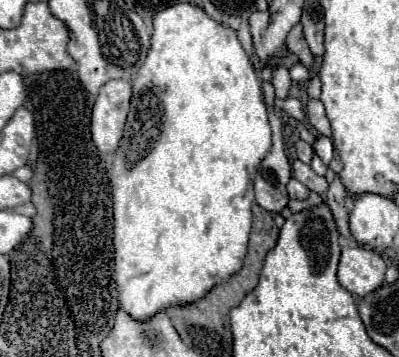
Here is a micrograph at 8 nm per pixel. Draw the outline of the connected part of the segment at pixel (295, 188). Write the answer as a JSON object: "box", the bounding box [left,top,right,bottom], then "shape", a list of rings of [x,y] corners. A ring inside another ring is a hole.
{"box":[288,179,310,199],"shape":[[[292,179],[292,181],[288,183],[288,195],[290,195],[290,199],[308,199],[310,191],[308,191],[300,181]]]}

